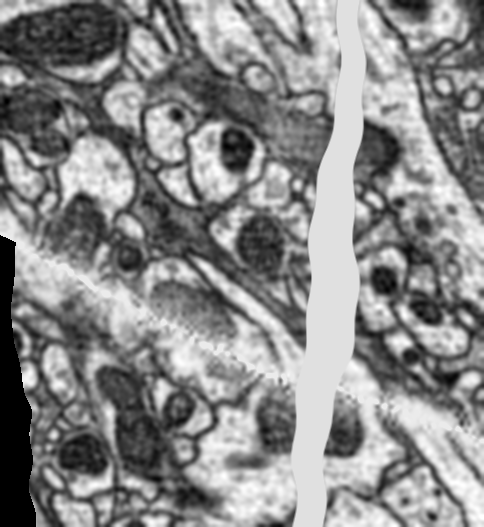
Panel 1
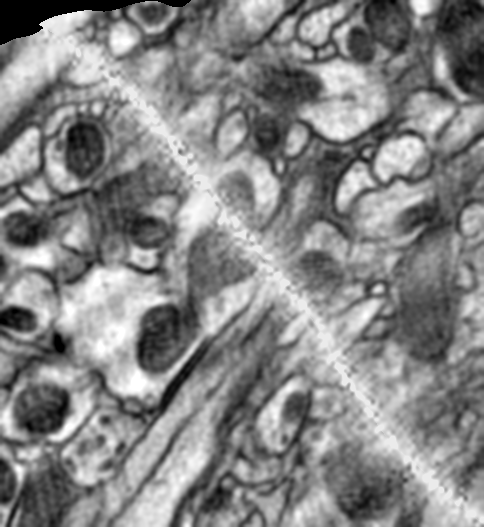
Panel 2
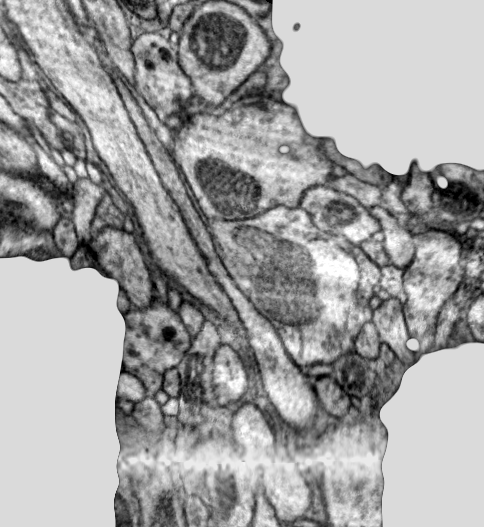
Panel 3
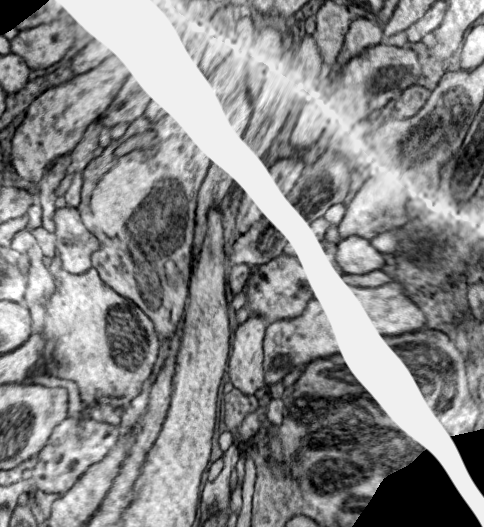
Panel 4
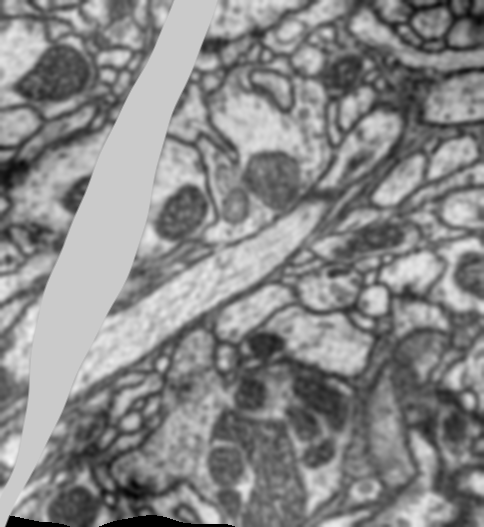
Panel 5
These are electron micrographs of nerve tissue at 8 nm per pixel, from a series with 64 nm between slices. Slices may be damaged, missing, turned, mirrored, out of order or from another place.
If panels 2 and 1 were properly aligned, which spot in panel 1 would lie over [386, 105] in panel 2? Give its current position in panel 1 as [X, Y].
[111, 132]

